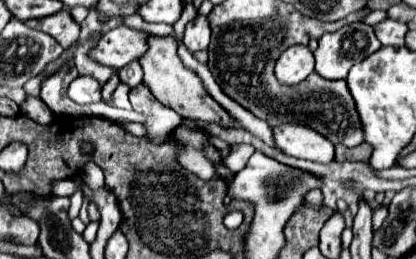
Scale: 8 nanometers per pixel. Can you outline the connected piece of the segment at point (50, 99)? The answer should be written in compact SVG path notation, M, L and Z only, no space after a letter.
M67 60L67 64L63 64L47 80L43 80L39 98L51 108L51 112L55 112L55 116L85 116L85 114L101 116L101 112L105 116L107 112L103 110L103 106L79 106L67 96L67 86L75 78L77 78L77 68L73 60Z

